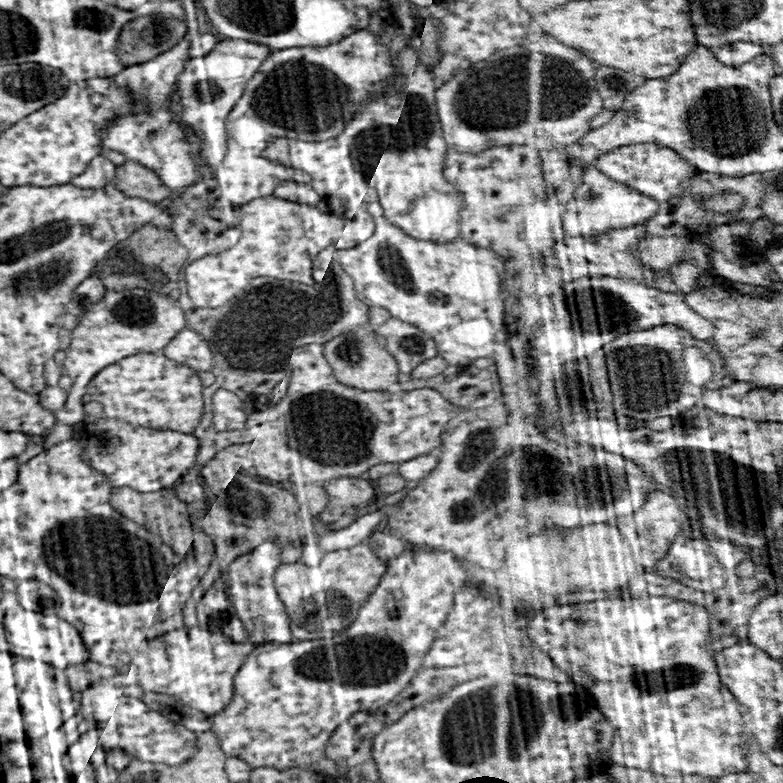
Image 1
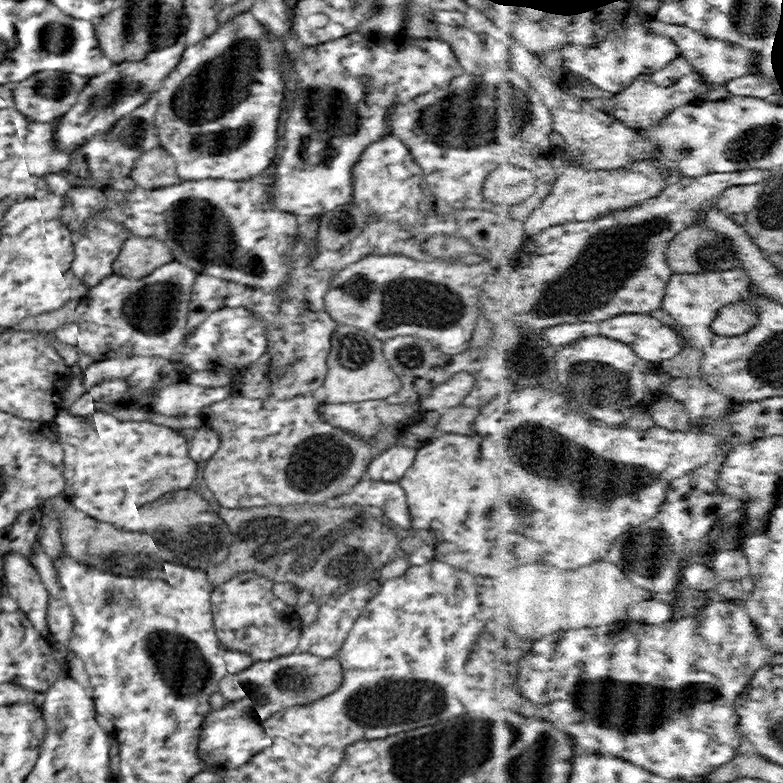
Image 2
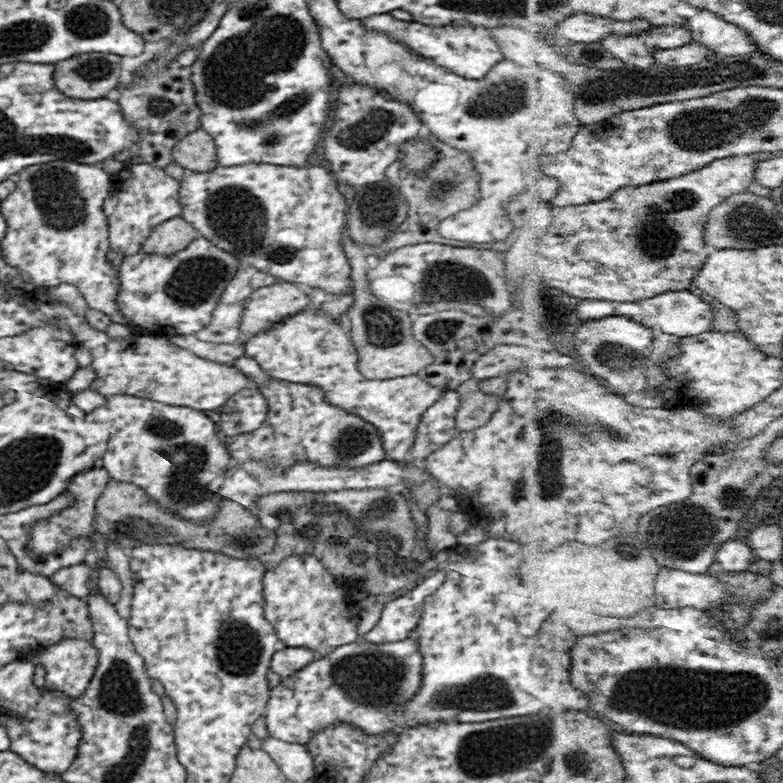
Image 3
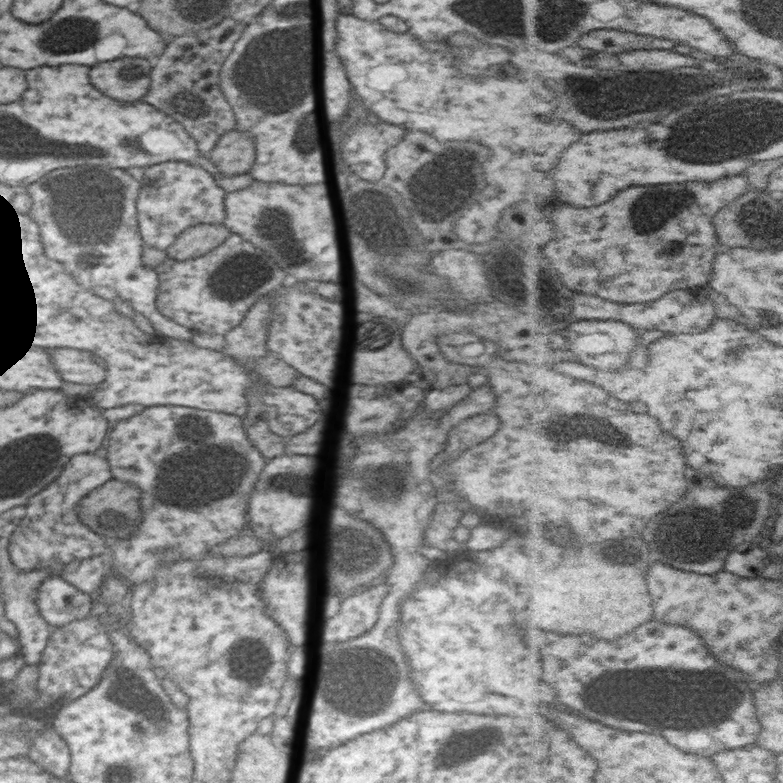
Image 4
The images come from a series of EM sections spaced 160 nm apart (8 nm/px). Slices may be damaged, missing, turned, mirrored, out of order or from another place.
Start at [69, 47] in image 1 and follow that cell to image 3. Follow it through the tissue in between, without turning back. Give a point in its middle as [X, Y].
[40, 21]

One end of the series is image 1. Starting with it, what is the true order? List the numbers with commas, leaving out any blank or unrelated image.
1, 2, 3, 4

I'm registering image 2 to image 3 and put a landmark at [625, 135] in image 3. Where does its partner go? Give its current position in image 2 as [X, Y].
[596, 156]

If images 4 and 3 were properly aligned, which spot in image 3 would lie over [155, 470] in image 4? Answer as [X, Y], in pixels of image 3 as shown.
[152, 475]

